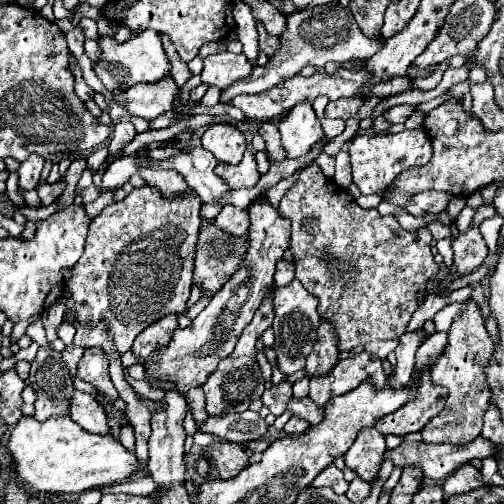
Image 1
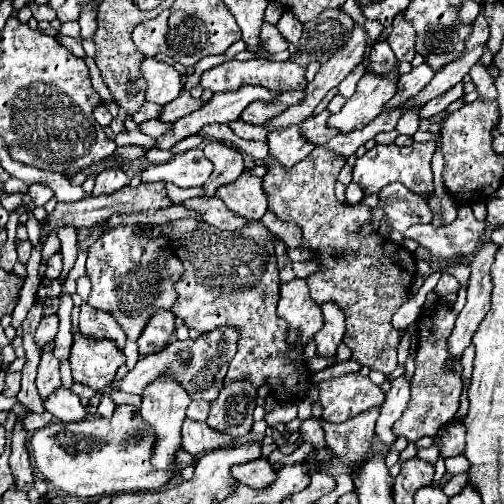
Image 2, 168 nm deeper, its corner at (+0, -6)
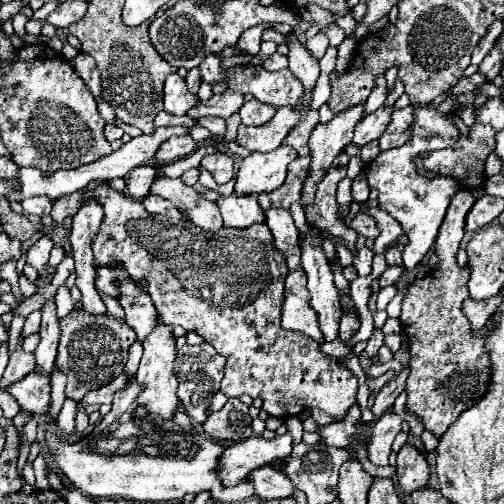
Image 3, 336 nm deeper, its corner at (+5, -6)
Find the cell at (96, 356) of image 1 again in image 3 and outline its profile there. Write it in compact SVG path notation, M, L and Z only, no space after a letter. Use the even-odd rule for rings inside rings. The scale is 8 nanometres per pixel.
M72 310L60 320L62 336L58 344L56 368L68 376L66 382L66 398L80 400L86 392L96 390L112 378L124 372L128 360L128 348L136 340L136 332L124 324L124 320L114 318L110 314L94 316L86 310Z

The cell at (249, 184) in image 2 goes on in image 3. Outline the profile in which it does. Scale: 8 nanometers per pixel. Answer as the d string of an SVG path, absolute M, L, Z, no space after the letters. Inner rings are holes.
M222 196L218 200L226 228L248 228L256 222L264 222L266 216L258 206L256 196Z

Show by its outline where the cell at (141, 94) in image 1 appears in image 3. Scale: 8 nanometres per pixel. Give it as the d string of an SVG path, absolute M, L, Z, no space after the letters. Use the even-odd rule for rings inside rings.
M226 90L224 94L216 94L206 102L198 102L188 116L198 120L202 116L220 116L220 118L230 118L232 114L236 114L240 110L240 106L244 104L244 94L236 94L234 90Z

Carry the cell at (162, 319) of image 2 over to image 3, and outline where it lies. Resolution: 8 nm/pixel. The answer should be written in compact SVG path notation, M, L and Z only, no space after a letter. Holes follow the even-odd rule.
M130 278L120 284L120 306L126 312L126 324L138 334L140 340L144 340L156 326L158 312L154 308L152 298L140 290Z

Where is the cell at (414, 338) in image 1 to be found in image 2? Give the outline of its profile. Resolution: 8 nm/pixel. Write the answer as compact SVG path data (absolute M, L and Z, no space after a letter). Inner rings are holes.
M403 374L391 382L391 390L387 392L387 398L381 404L381 414L379 414L379 420L375 426L375 434L387 446L391 446L395 442L395 434L391 432L391 426L397 418L401 418L403 410L407 408L407 402L409 402L409 380Z

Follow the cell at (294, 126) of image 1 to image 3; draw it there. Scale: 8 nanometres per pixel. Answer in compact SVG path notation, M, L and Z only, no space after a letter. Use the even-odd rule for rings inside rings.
M280 146L272 152L252 152L240 164L234 194L262 194L272 192L284 184L286 168L296 158L296 150L292 146Z

